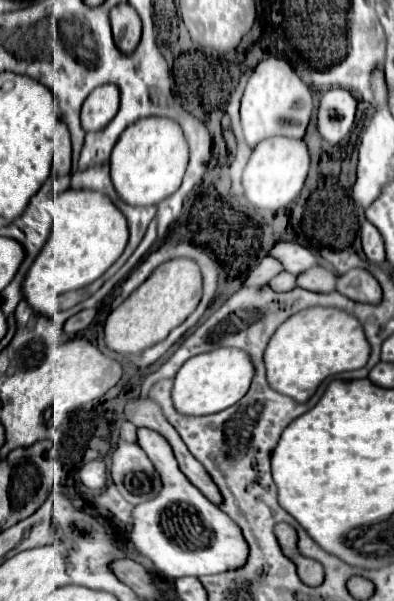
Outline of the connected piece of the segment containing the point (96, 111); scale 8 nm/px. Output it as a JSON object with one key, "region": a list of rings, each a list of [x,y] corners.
{"region":[[[115,85],[97,87],[83,103],[81,109],[81,127],[87,133],[101,131],[119,109],[119,91]]]}

